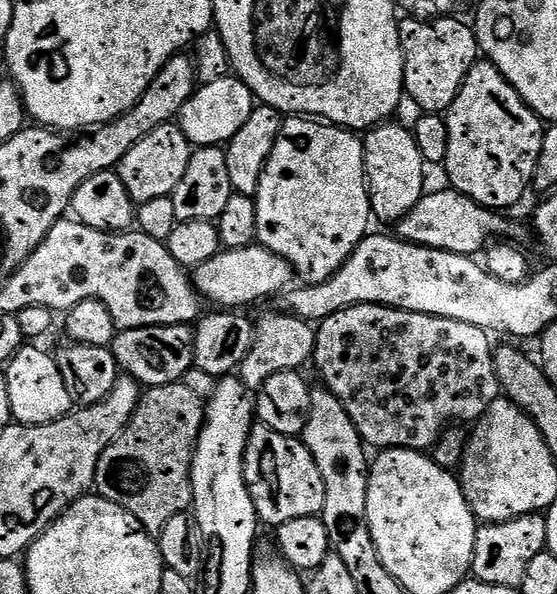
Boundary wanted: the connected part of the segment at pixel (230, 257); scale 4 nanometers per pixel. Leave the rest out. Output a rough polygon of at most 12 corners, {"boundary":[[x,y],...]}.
{"boundary":[[256,242],[194,269],[195,291],[244,310],[293,283],[292,268]]}

